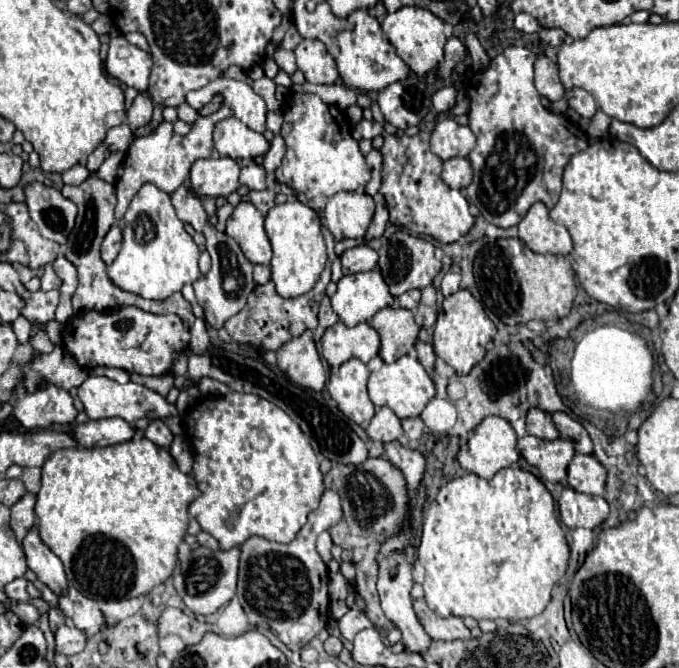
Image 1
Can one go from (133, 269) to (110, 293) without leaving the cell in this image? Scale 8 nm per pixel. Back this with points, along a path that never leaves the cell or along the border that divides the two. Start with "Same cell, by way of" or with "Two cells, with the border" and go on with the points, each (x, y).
Two cells, with the border (107, 266), (108, 278), (118, 288), (148, 300), (159, 300)

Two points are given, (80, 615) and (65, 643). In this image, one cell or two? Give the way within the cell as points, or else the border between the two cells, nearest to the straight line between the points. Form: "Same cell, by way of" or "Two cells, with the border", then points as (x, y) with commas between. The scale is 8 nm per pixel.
Two cells, with the border (69, 623), (71, 625), (74, 625), (76, 628), (82, 630), (82, 632), (85, 632), (87, 634), (87, 637)

